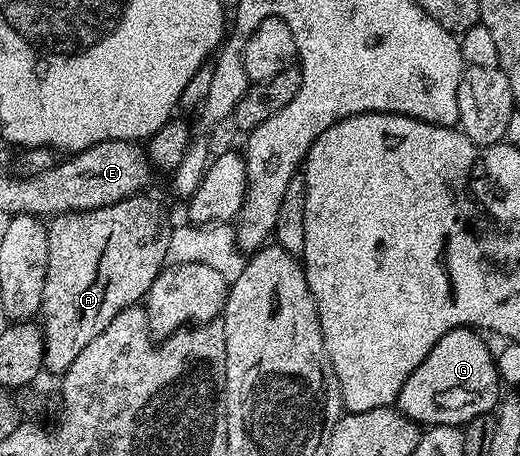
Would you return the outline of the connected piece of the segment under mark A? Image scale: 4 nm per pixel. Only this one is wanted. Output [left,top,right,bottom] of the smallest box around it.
[41,195,173,375]

